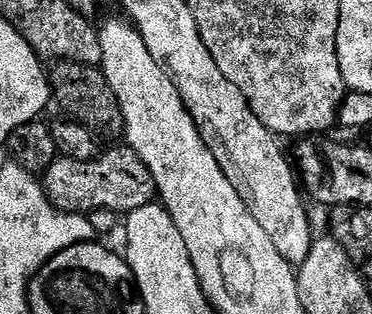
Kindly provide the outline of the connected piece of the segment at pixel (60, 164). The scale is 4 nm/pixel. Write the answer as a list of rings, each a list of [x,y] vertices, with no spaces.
[[[108,147],[91,161],[79,161],[66,156],[58,157],[42,175],[44,192],[57,209],[68,213],[93,215],[99,209],[108,213],[133,213],[138,207],[153,204],[157,196],[156,184],[142,159],[133,149]]]

